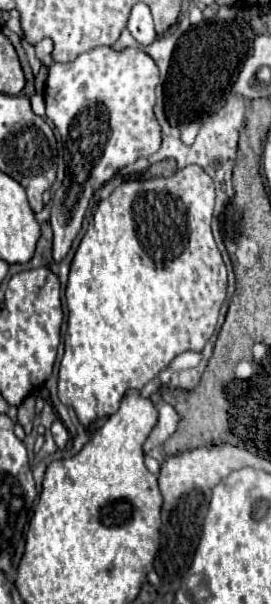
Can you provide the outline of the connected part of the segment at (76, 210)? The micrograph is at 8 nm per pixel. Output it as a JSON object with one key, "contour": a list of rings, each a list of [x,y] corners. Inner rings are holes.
{"contour":[[[43,38],[35,52],[49,68],[45,84],[47,118],[53,120],[63,138],[65,180],[53,196],[49,220],[53,228],[53,260],[61,262],[81,230],[93,192],[119,168],[161,148],[161,126],[155,118],[159,68],[145,50],[133,46],[123,50],[101,46],[67,64],[53,60],[51,38]]]}

